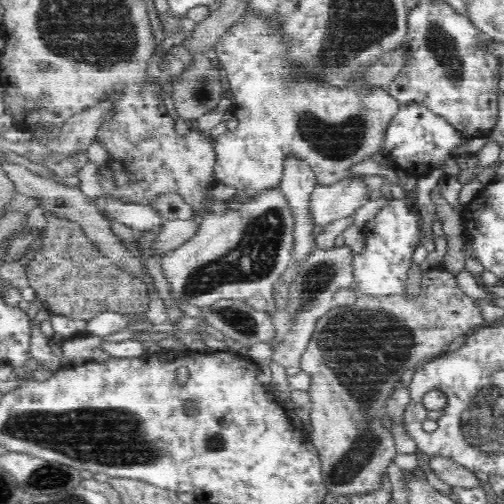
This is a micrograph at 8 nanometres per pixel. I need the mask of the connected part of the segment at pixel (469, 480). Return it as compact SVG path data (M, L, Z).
M434 456L429 461L429 467L440 480L452 487L476 488L482 486L482 482L476 477L474 471L454 460Z

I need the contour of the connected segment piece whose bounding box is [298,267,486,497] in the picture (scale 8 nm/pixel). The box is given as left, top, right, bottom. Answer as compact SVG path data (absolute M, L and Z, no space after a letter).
M434 267L434 270L428 270L426 274L421 276L420 282L422 282L424 286L420 288L420 292L413 299L410 299L410 297L406 295L406 292L378 296L364 293L358 295L356 302L350 304L350 306L333 306L324 316L318 319L312 338L304 354L302 354L301 364L298 369L311 374L311 389L308 394L310 395L309 402L312 403L312 412L310 412L312 435L310 435L308 439L312 442L314 447L316 447L318 454L320 454L321 475L323 476L325 490L328 494L334 494L335 497L356 496L356 494L366 494L366 492L378 490L380 484L382 484L382 480L384 480L384 474L387 474L388 466L394 463L394 459L397 454L399 454L395 446L395 439L390 430L386 427L384 414L385 406L388 404L388 398L390 398L390 394L398 388L398 384L401 383L404 372L406 372L406 370L418 370L426 362L444 354L454 338L462 334L468 335L477 327L486 324L482 318L482 311L476 306L474 299L470 298L470 296L466 296L466 294L458 288L458 282L456 282L456 278L450 274L450 271L436 270L436 267Z

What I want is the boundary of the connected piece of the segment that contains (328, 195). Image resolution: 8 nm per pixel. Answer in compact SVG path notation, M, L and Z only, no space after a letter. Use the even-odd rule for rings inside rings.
M354 176L331 185L316 185L311 200L312 219L318 226L353 216L368 200L370 189L363 178Z

